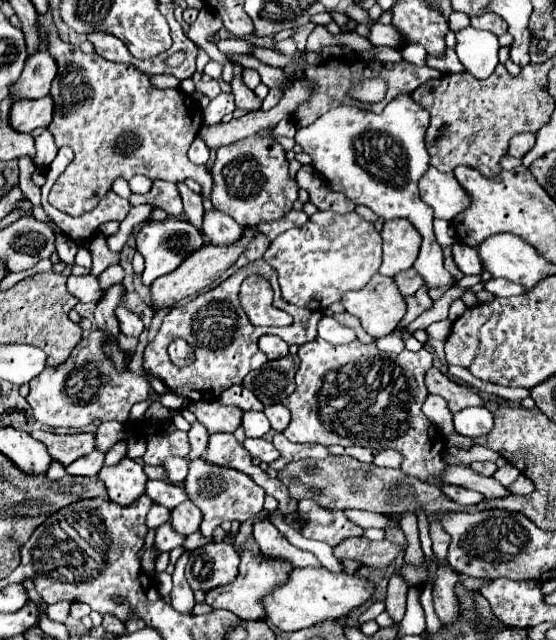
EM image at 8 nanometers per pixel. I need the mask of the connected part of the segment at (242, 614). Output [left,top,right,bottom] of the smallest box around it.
[206,537,294,619]

